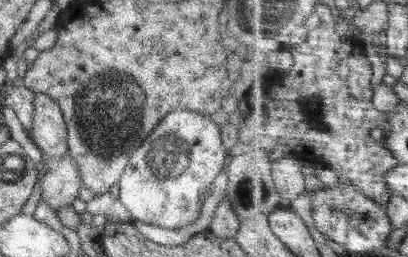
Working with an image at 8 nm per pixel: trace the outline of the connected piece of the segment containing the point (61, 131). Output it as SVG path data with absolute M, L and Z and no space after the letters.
M35 93L33 103L33 125L29 136L45 156L63 157L69 152L69 146L67 126L60 107L44 93Z

